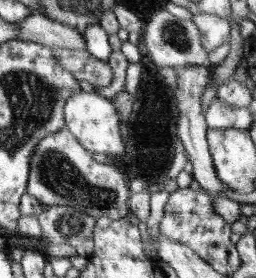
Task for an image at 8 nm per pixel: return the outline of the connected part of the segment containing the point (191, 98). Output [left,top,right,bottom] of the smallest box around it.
[176,66,228,206]

